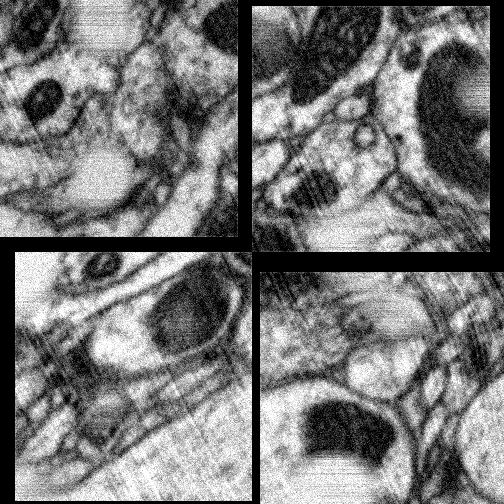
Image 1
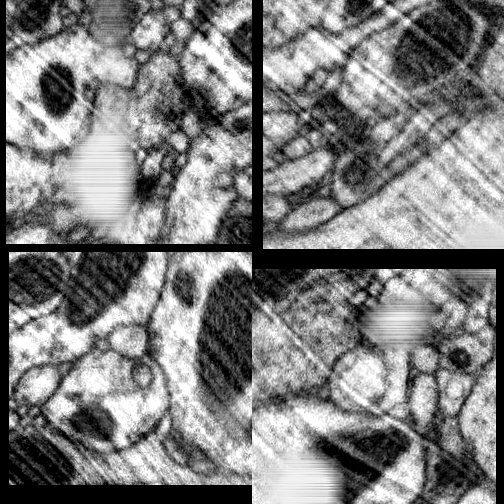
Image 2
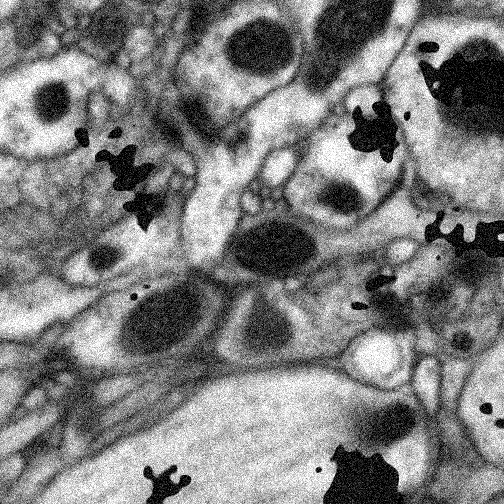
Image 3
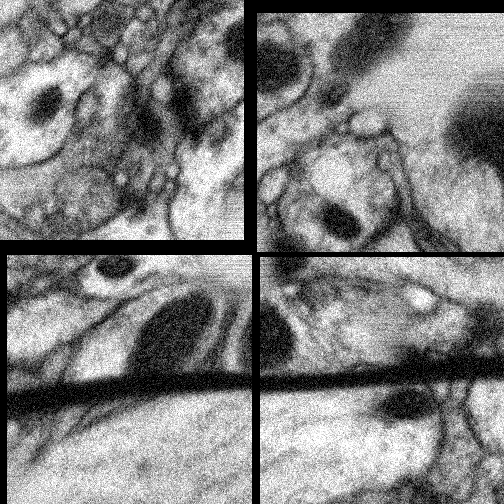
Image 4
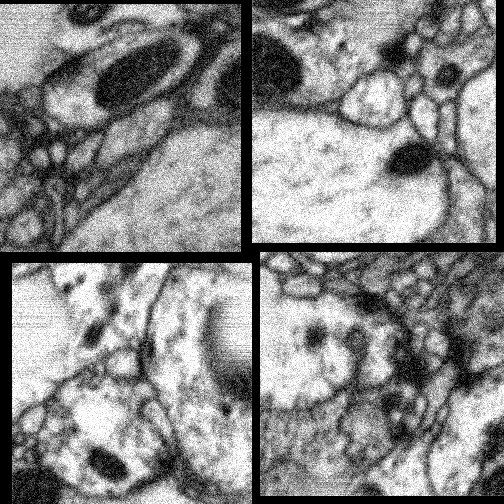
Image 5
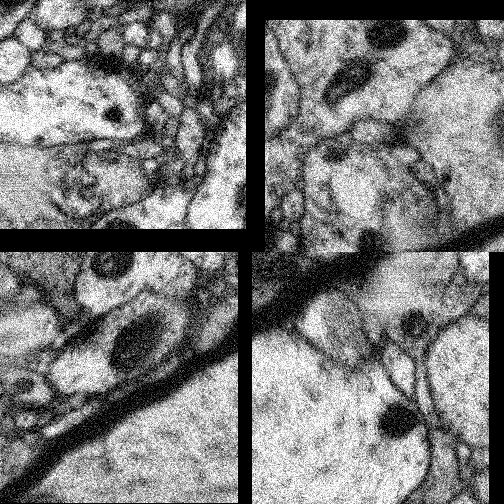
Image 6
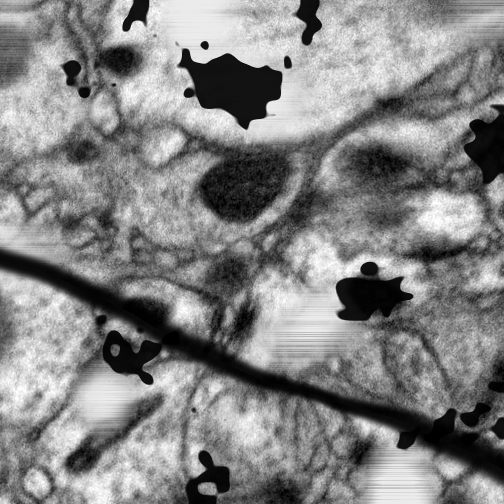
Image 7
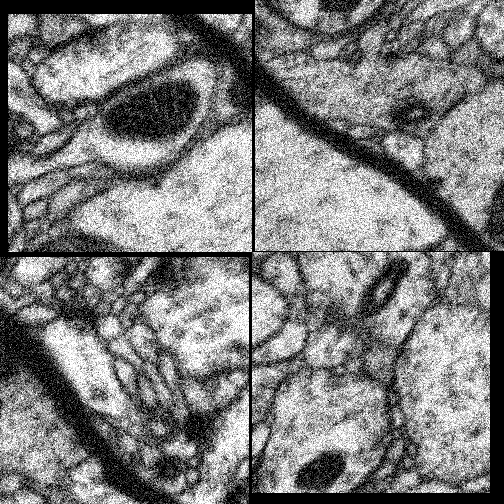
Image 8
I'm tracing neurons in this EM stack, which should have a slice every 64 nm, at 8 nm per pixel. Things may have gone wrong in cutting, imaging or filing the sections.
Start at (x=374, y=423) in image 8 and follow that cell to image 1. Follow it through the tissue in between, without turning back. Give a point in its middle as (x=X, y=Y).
(x=327, y=175)

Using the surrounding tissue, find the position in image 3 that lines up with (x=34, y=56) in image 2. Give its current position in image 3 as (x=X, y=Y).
(x=29, y=73)

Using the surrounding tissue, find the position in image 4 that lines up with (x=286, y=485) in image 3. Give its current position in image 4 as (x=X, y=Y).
(x=281, y=450)

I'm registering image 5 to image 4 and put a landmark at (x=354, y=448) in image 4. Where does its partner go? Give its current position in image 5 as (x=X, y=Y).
(x=358, y=223)

